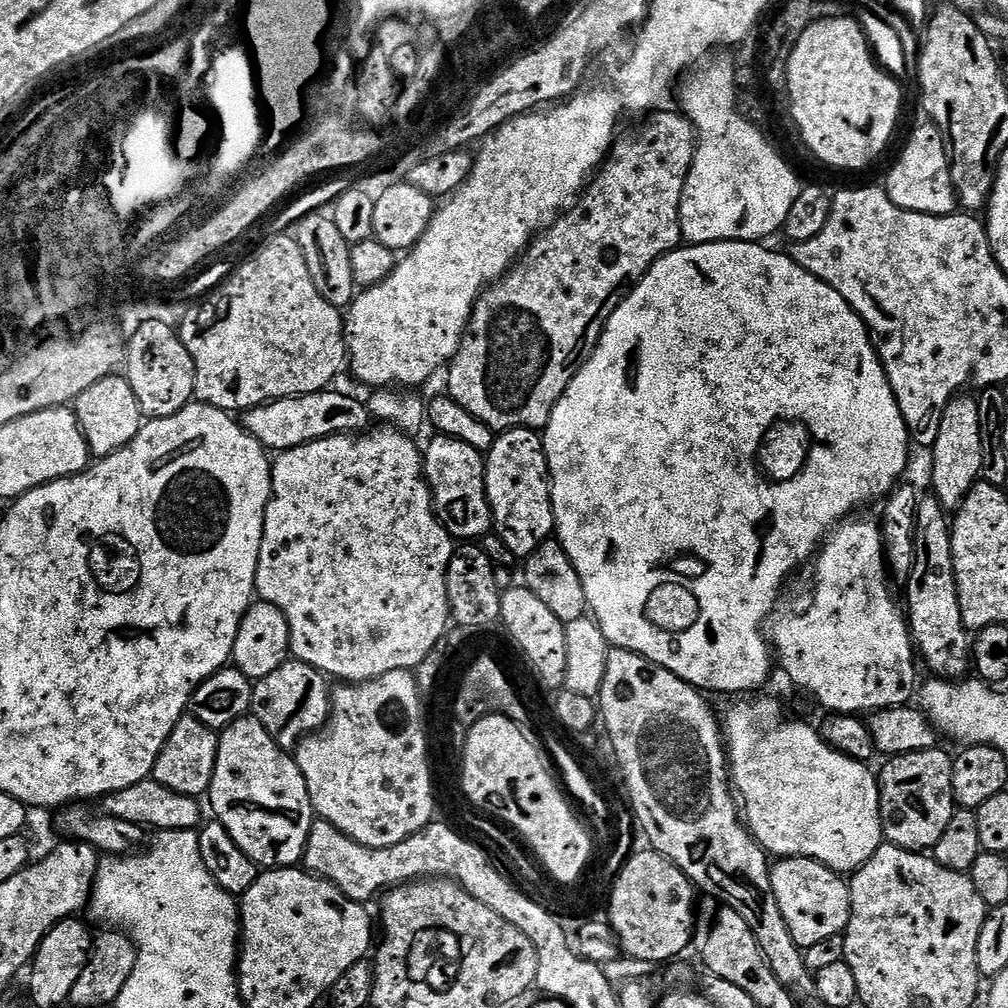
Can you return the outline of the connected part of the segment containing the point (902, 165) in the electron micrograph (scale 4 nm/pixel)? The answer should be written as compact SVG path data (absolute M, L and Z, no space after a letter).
M923 123L909 134L896 165L889 170L886 191L900 208L931 216L950 216L957 211L958 201L948 165L946 136L935 124Z

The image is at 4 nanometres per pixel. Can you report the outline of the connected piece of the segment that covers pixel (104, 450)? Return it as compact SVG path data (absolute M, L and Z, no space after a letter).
M120 374L102 378L94 382L90 390L82 390L82 394L74 401L74 411L78 426L88 443L88 451L96 458L122 450L140 433L142 427L138 398L134 398L134 390L130 390L127 379Z

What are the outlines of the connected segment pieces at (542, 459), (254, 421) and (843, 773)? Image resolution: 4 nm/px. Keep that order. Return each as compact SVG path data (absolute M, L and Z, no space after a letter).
M510 428L499 433L486 453L484 481L495 534L515 557L527 558L553 535L556 526L548 459L541 433L530 428Z
M332 391L291 396L259 404L257 408L250 408L243 413L243 426L254 438L258 438L263 448L268 449L272 454L279 454L315 440L324 440L328 436L350 436L363 433L369 427L368 420L370 421L367 403L363 399L355 400L344 392Z
M764 696L761 700L756 698L744 698L741 704L736 704L728 712L728 721L725 719L722 724L722 735L726 741L726 755L728 757L728 767L730 769L730 780L734 785L735 795L742 805L742 816L746 821L746 827L751 832L765 852L776 858L787 858L789 856L805 856L811 860L816 860L820 864L825 864L832 872L841 874L855 874L863 864L870 859L880 845L885 843L884 827L880 817L880 786L878 776L875 771L871 772L869 765L860 760L840 753L823 739L821 733L811 728L808 724L803 724L800 720L784 720L784 712L780 709L780 704L770 697Z

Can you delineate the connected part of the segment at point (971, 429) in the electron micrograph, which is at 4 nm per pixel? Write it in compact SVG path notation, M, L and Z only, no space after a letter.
M972 394L956 396L942 410L942 426L938 426L938 438L930 449L932 456L931 495L946 510L955 510L970 494L980 480L982 470L982 438L980 437L980 405Z

